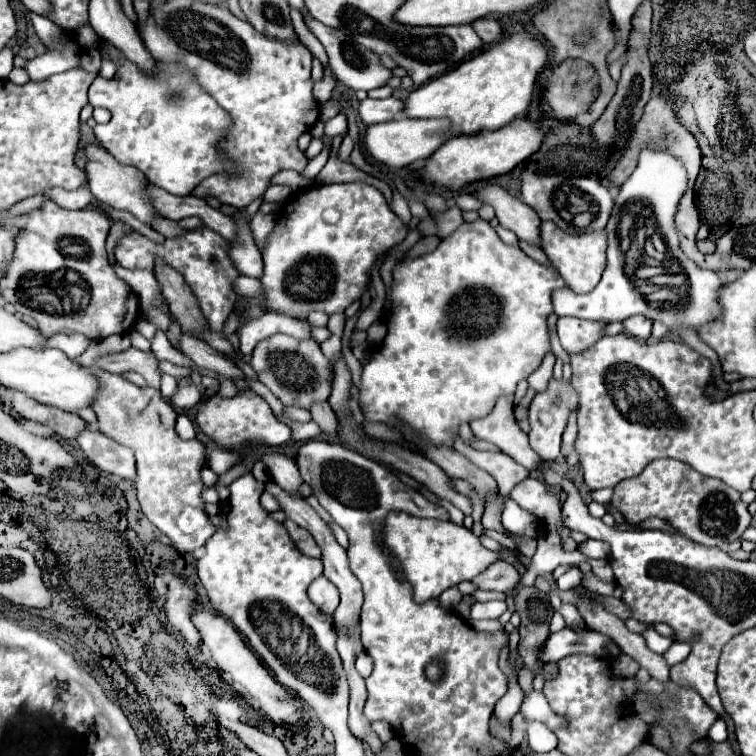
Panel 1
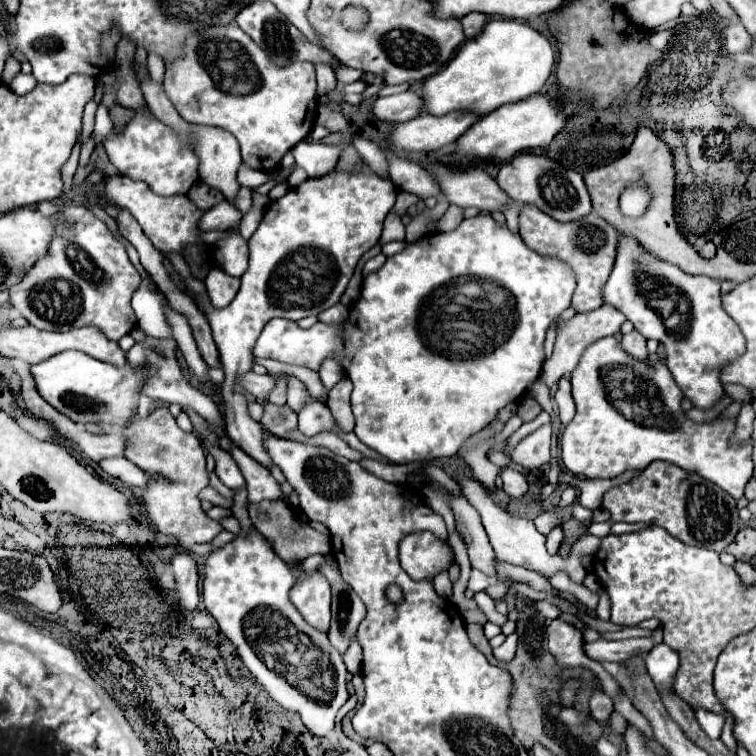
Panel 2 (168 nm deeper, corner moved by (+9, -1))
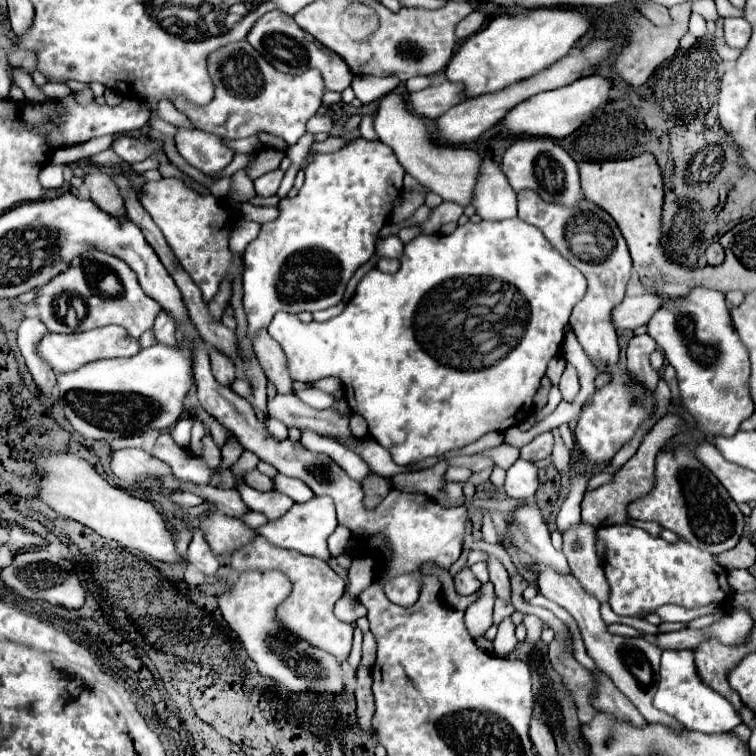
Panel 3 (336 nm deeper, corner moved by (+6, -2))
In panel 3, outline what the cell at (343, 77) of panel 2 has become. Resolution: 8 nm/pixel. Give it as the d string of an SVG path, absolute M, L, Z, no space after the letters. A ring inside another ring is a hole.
M271 10L267 14L263 14L249 30L247 34L247 42L265 56L265 60L269 60L269 64L273 64L273 68L277 68L279 72L287 72L287 74L301 74L309 68L317 68L325 80L325 88L327 90L335 90L335 92L343 92L345 88L351 86L353 74L349 70L349 66L345 64L345 60L341 56L337 56L335 52L329 52L323 44L315 44L315 38L305 32L303 28L299 28L295 24L295 20L291 16L285 16L279 10Z

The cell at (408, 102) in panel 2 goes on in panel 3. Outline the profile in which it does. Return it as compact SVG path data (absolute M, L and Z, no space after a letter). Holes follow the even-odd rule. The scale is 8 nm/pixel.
M447 80L437 86L429 86L425 90L413 92L407 98L407 104L417 116L431 120L447 112L457 102L461 102L461 88L457 88L457 84L449 84Z

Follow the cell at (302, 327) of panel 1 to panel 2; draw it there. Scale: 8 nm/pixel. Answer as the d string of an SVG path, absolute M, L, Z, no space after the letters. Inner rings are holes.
M480 213L472 219L464 219L450 233L436 231L436 233L424 235L422 239L418 239L414 243L406 243L406 247L400 253L388 257L386 263L378 271L368 273L362 283L362 293L356 299L356 303L350 307L348 319L344 323L328 325L328 323L318 321L310 329L300 329L294 321L288 321L288 319L268 321L262 335L256 341L254 355L276 359L276 361L282 361L288 365L308 367L312 371L318 371L324 359L338 361L344 367L346 377L354 383L354 391L352 391L352 411L356 417L354 433L364 445L372 447L374 451L378 451L386 459L390 459L392 463L410 463L410 461L422 461L422 459L452 457L470 435L474 435L474 433L482 431L486 425L490 425L496 419L498 411L504 409L508 403L516 403L518 399L522 399L522 395L526 393L526 387L530 387L530 383L534 383L534 379L538 379L538 375L542 371L542 363L544 363L546 331L552 325L552 321L564 309L570 307L574 287L576 287L576 279L574 279L574 273L570 271L568 263L562 263L560 259L554 259L554 257L538 255L536 251L526 247L522 237L518 233L512 233L506 223L498 223L488 213Z

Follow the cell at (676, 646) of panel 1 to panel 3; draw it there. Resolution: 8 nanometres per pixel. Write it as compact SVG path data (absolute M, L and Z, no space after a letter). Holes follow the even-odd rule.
M677 650L677 652L662 652L659 668L659 690L653 700L655 708L667 712L675 720L679 720L687 730L697 730L705 734L723 734L733 730L741 724L741 716L733 710L733 706L717 692L705 688L701 684L691 650Z

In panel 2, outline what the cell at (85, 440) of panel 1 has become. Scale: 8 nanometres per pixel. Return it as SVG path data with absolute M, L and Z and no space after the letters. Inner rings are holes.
M116 457L116 459L104 459L100 461L100 467L110 475L120 479L126 485L132 487L146 487L146 483L150 481L150 475L146 475L146 471L142 471L140 467L136 467L134 463L130 463L124 457Z

